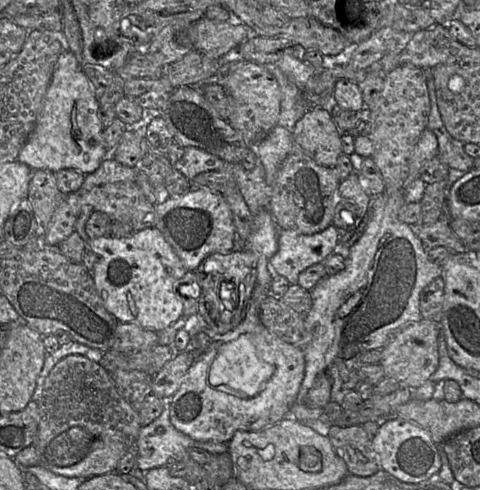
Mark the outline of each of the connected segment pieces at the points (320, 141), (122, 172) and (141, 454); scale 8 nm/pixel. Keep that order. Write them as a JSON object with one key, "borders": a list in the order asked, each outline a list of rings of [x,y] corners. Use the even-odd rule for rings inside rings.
{"borders":[[[[312,107],[295,125],[294,141],[319,165],[335,167],[342,154],[342,142],[331,112]]],[[[114,148],[108,150],[99,168],[93,173],[85,174],[80,188],[90,190],[107,183],[135,182],[137,169],[121,164],[114,159]]],[[[166,403],[160,417],[140,430],[137,440],[136,467],[147,472],[152,468],[166,466],[171,457],[177,461],[191,459],[189,450],[192,448],[221,454],[227,452],[228,446],[227,442],[197,441],[177,430],[171,423],[170,406]],[[160,426],[164,427],[164,432],[157,434],[157,428]]]]}

